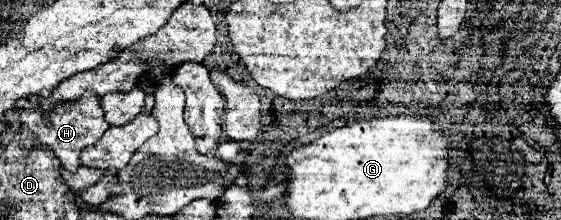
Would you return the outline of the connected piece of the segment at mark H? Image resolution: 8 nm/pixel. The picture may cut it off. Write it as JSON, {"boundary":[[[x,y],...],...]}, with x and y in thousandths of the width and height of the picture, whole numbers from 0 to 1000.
{"boundary":[[[150,414],[139,450],[103,468],[89,505],[39,495],[36,505],[36,659],[46,695],[61,668],[86,668],[103,723],[107,750],[121,777],[135,777],[143,759],[143,686],[157,659],[168,659],[196,568],[185,541],[185,505],[178,477],[178,441],[168,414]]]}

